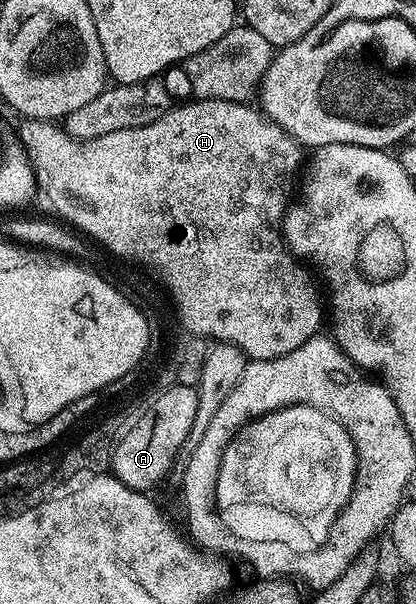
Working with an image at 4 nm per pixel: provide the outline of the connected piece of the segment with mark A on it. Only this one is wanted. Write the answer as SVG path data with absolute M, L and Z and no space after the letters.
M175 385L160 393L157 406L153 411L138 423L138 427L134 428L133 434L126 438L126 442L122 443L115 451L112 458L112 474L124 485L128 485L134 491L143 493L153 492L153 487L169 473L174 467L174 458L183 454L182 446L188 437L188 433L192 429L192 421L196 421L196 405L198 404L198 393L193 387L183 387Z

